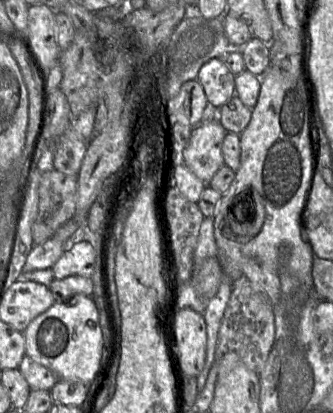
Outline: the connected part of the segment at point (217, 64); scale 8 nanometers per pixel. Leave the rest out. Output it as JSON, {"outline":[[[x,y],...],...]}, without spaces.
{"outline":[[[212,58],[200,68],[196,80],[202,85],[208,103],[220,109],[235,95],[235,77],[223,58]]]}

